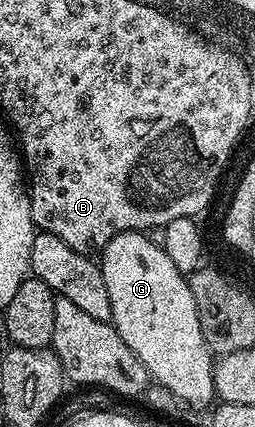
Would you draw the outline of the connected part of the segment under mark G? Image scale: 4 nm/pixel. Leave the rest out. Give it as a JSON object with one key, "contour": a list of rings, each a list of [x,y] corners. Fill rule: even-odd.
{"contour":[[[125,231],[112,237],[112,241],[108,241],[108,245],[100,252],[104,285],[108,288],[108,301],[112,301],[110,322],[120,333],[124,345],[128,345],[132,353],[136,353],[153,382],[164,385],[164,389],[174,394],[175,400],[182,402],[183,399],[194,407],[202,407],[209,399],[215,398],[215,360],[200,329],[200,317],[187,276],[182,275],[176,265],[172,265],[161,242],[154,240],[153,243],[150,238],[149,234],[140,231]]]}

